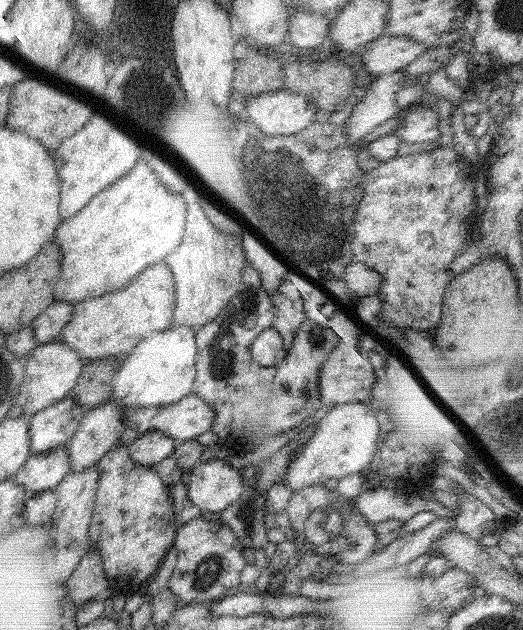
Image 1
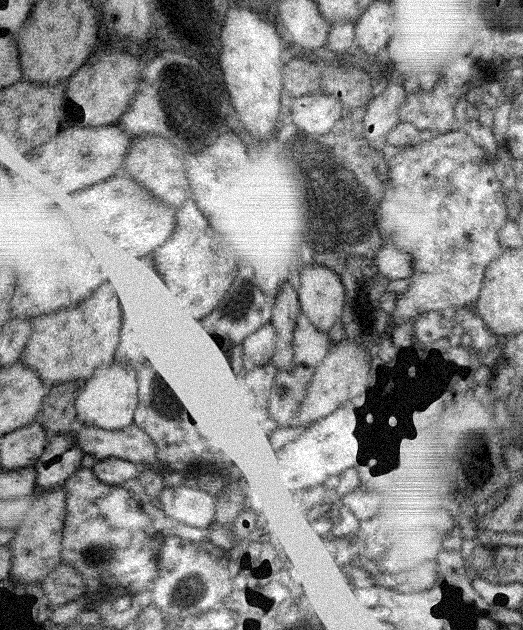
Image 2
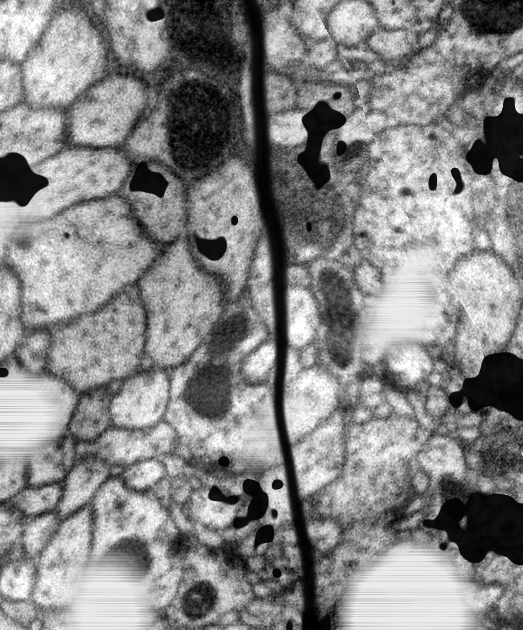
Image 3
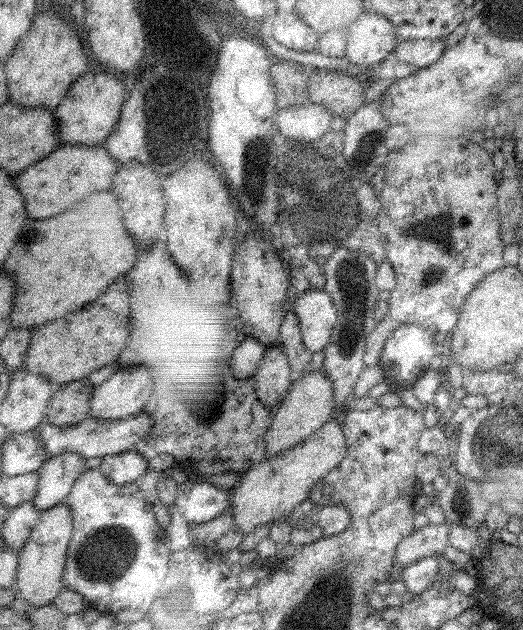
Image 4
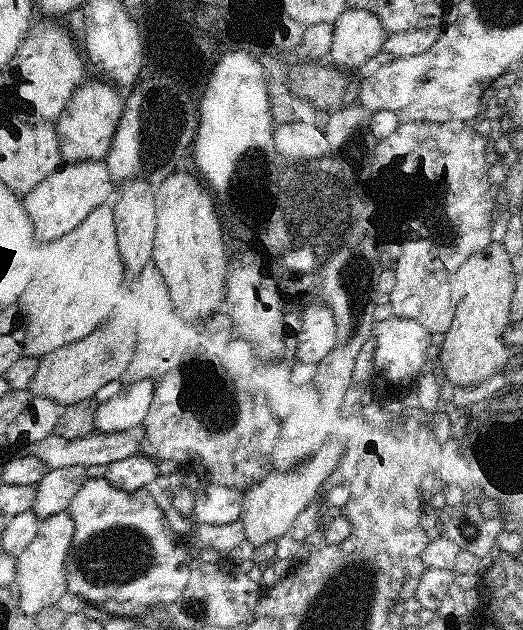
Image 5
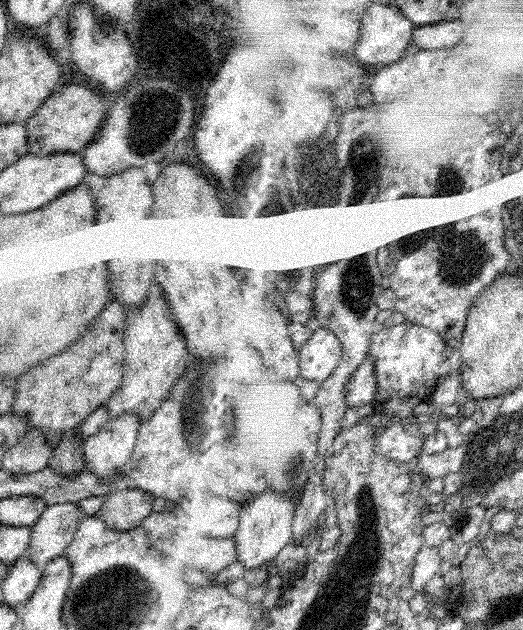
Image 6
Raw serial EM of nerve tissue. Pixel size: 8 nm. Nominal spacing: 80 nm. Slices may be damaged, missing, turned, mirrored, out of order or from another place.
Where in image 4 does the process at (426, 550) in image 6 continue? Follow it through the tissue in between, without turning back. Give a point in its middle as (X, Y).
(422, 575)

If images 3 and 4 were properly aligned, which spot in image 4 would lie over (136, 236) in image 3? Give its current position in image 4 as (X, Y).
(126, 227)

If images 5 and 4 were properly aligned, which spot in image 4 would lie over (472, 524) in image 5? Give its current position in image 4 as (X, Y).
(466, 506)

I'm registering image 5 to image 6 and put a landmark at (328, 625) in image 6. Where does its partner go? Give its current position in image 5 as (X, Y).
(332, 620)

